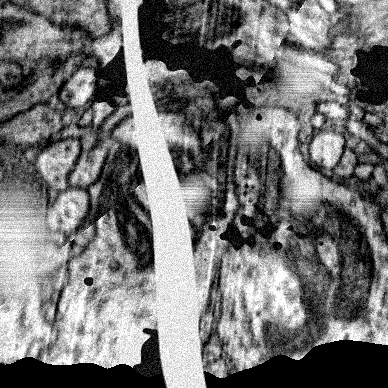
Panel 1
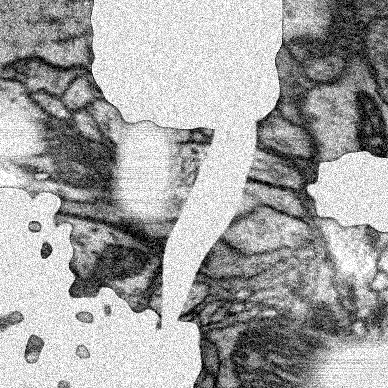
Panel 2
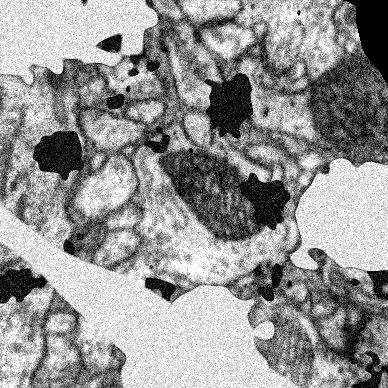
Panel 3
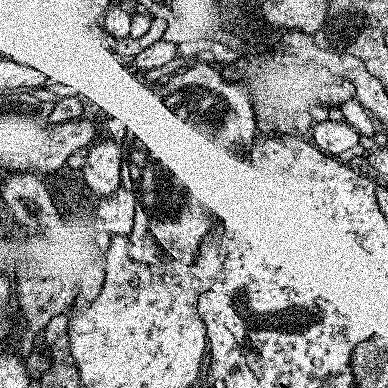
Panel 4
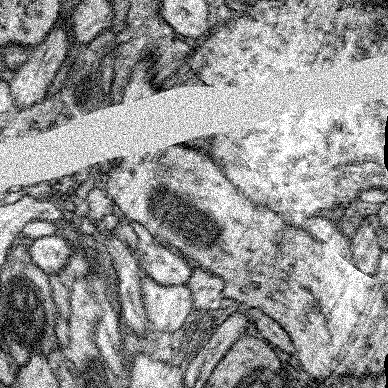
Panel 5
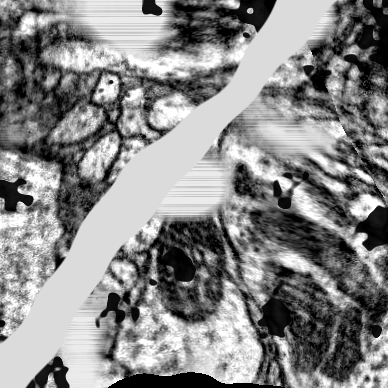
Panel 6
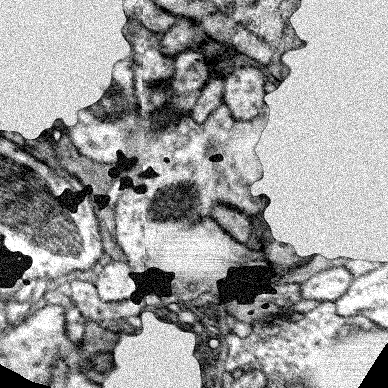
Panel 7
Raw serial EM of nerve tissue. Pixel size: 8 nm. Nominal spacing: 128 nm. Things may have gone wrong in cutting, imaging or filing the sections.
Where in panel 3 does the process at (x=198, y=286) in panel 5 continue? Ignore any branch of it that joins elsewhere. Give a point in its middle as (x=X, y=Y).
(x=118, y=247)

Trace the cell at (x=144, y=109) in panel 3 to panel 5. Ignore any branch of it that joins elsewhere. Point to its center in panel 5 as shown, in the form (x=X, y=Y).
(x=49, y=251)

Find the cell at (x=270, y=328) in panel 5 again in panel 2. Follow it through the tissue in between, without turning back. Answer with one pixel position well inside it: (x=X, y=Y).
(x=78, y=93)

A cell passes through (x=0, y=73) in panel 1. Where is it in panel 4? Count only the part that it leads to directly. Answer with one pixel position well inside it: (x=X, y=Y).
(x=69, y=108)

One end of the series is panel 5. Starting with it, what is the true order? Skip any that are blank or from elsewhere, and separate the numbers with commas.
5, 4, 1, 6, 2, 7, 3

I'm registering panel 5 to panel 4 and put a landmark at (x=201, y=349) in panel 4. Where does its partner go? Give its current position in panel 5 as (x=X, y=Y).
(x=335, y=215)

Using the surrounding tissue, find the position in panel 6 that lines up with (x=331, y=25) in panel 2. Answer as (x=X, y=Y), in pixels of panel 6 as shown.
(x=16, y=52)

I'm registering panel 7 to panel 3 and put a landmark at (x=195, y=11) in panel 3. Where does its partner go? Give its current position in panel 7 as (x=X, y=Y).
(x=352, y=276)

